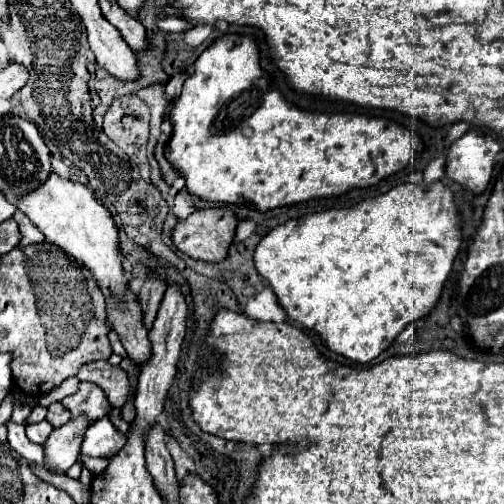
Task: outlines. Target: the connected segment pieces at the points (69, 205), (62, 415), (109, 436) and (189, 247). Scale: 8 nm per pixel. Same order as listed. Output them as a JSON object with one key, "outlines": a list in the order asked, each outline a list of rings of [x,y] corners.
{"outlines":[[[[49,173],[49,177],[37,189],[19,195],[15,205],[31,219],[31,223],[45,235],[47,241],[63,247],[65,253],[71,253],[77,261],[85,263],[95,279],[105,279],[105,285],[113,297],[119,301],[123,299],[129,281],[121,267],[121,253],[117,251],[119,231],[115,227],[113,215],[101,203],[97,203],[93,193],[83,183],[73,183],[65,177],[59,177],[57,173]]],[[[53,403],[53,405],[49,405],[49,409],[47,409],[45,421],[49,421],[53,429],[59,429],[61,425],[65,425],[65,423],[69,421],[69,413],[67,413],[67,409],[63,409],[61,403]]],[[[105,417],[87,429],[85,441],[81,447],[81,455],[113,457],[115,453],[119,453],[123,449],[125,443],[127,443],[127,437],[121,435],[119,431],[115,431],[109,417]]],[[[199,209],[193,211],[187,219],[179,221],[173,231],[171,231],[171,239],[175,243],[175,247],[179,251],[183,251],[185,255],[189,255],[191,259],[201,259],[201,261],[209,261],[209,263],[219,263],[227,257],[227,249],[233,241],[233,233],[237,227],[237,219],[229,209]]]]}

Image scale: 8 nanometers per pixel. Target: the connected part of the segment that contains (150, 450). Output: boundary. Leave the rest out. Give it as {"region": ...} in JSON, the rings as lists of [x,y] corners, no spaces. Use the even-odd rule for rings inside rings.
{"region":[[[153,425],[147,431],[145,459],[159,495],[167,497],[167,501],[171,503],[179,503],[179,477],[175,475],[173,459],[165,447],[165,431],[159,425]]]}

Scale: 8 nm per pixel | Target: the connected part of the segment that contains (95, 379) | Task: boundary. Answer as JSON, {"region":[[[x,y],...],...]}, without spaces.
{"region":[[[91,361],[81,365],[77,379],[91,381],[107,391],[107,399],[115,407],[123,407],[129,393],[129,379],[121,367],[109,365],[109,361]]]}

